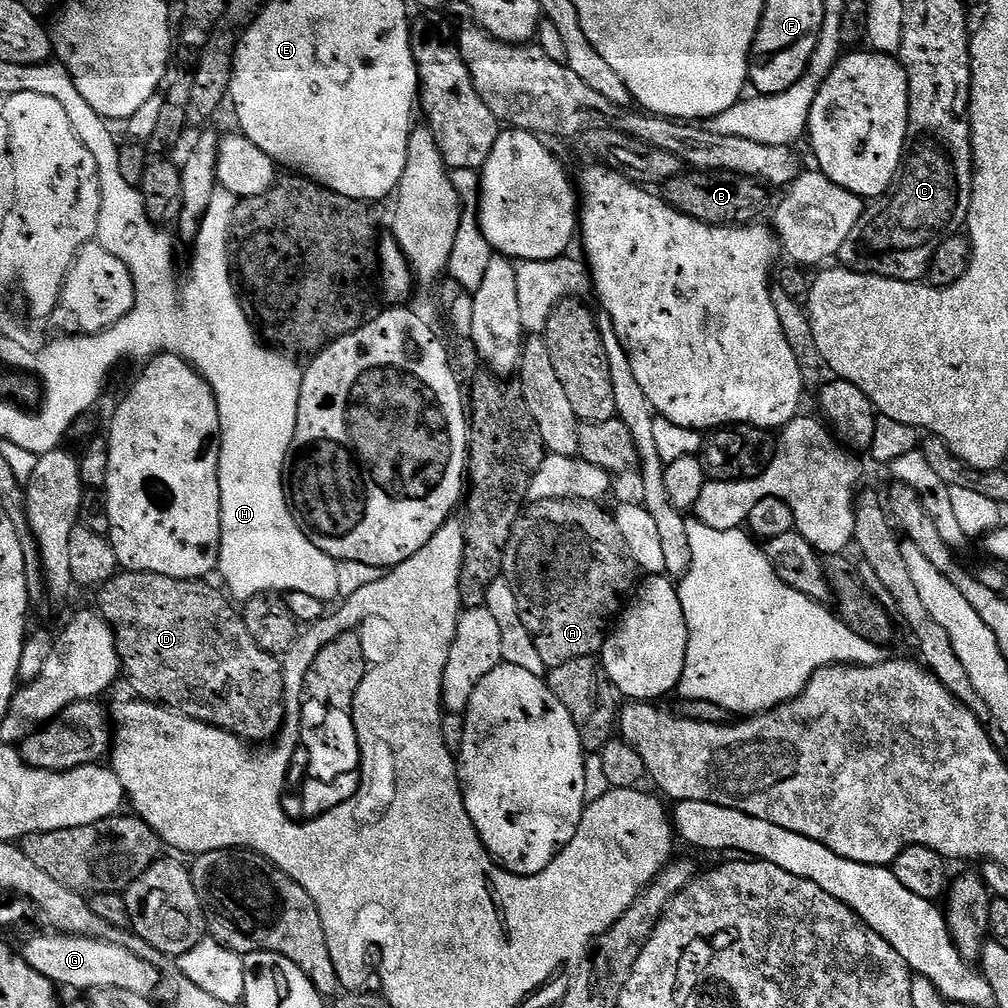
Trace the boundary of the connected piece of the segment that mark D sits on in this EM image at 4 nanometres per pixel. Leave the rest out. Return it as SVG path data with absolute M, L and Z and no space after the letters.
M127 570L117 571L115 576L111 576L105 584L100 585L98 591L95 593L96 596L96 604L95 607L98 609L101 616L104 617L105 622L112 627L112 633L116 636L116 649L120 654L120 667L126 673L126 680L128 676L128 684L133 688L135 695L139 697L141 700L147 700L149 704L163 704L166 708L173 708L175 712L180 712L184 716L189 716L190 718L194 718L198 722L202 722L203 724L209 724L210 726L214 726L215 728L221 728L222 730L226 730L227 732L232 732L235 736L240 737L241 740L247 740L249 742L272 742L277 739L281 735L282 729L285 727L286 721L284 721L284 711L286 711L286 705L284 703L284 670L279 660L273 653L264 652L256 643L254 642L254 638L250 638L250 630L246 630L246 626L244 625L243 615L239 611L236 612L232 609L233 601L229 599L227 595L219 587L215 588L214 585L208 584L212 582L205 582L204 580L175 580L174 578L170 578L169 576L163 576L162 574L154 574L153 572L130 572Z

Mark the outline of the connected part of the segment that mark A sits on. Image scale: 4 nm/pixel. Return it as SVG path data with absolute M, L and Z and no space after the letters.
M538 500L529 503L521 511L520 517L512 524L512 533L504 551L504 567L502 576L508 580L517 599L518 614L522 623L533 638L534 646L538 648L539 657L548 670L562 666L562 662L574 662L574 658L586 658L603 653L604 642L610 631L610 625L619 617L626 601L631 597L638 584L638 569L622 534L618 534L618 526L613 513L603 512L599 503L591 500Z

